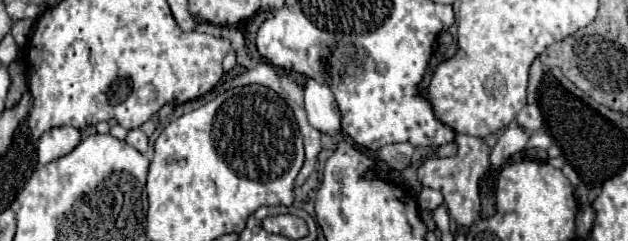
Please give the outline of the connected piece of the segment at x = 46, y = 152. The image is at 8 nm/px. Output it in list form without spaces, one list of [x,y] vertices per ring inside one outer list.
[[[56,127],[46,131],[40,137],[38,145],[38,161],[40,163],[50,163],[54,159],[60,159],[68,155],[78,143],[80,143],[80,131],[76,127]]]

